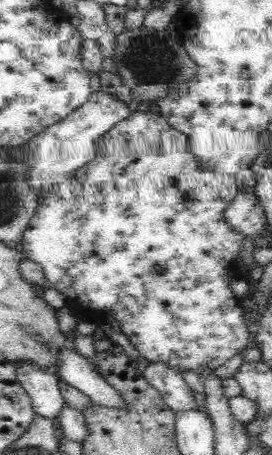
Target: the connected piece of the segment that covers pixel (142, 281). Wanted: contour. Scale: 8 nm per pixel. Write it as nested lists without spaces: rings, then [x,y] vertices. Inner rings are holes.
[[[135,111],[121,120],[115,127],[106,131],[104,138],[95,143],[95,155],[83,167],[73,171],[71,177],[63,183],[49,189],[39,202],[35,214],[25,229],[20,244],[26,259],[41,266],[48,287],[57,289],[68,301],[69,305],[81,303],[89,305],[92,311],[104,310],[116,319],[121,333],[129,343],[139,351],[148,362],[160,361],[168,364],[173,371],[183,376],[185,373],[198,373],[203,368],[218,368],[227,363],[231,357],[241,355],[249,344],[250,334],[246,325],[246,316],[239,298],[231,288],[231,279],[237,272],[236,264],[244,250],[243,238],[227,226],[223,212],[227,205],[238,195],[238,186],[234,175],[224,174],[221,177],[213,172],[201,169],[199,160],[192,154],[186,135],[173,129],[162,114]],[[159,265],[164,269],[161,275],[151,272],[151,267]]]

